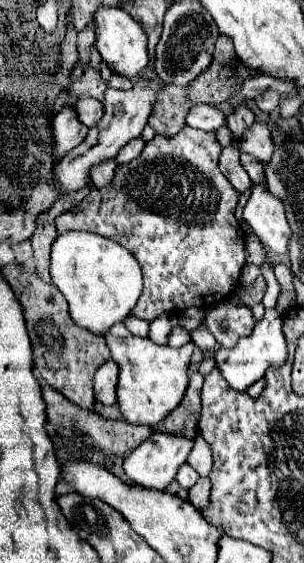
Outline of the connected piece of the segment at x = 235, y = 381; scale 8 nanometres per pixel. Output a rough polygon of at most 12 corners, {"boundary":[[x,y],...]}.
{"boundary":[[265,310],[253,334],[219,348],[215,362],[247,390],[287,360],[283,318]]}

